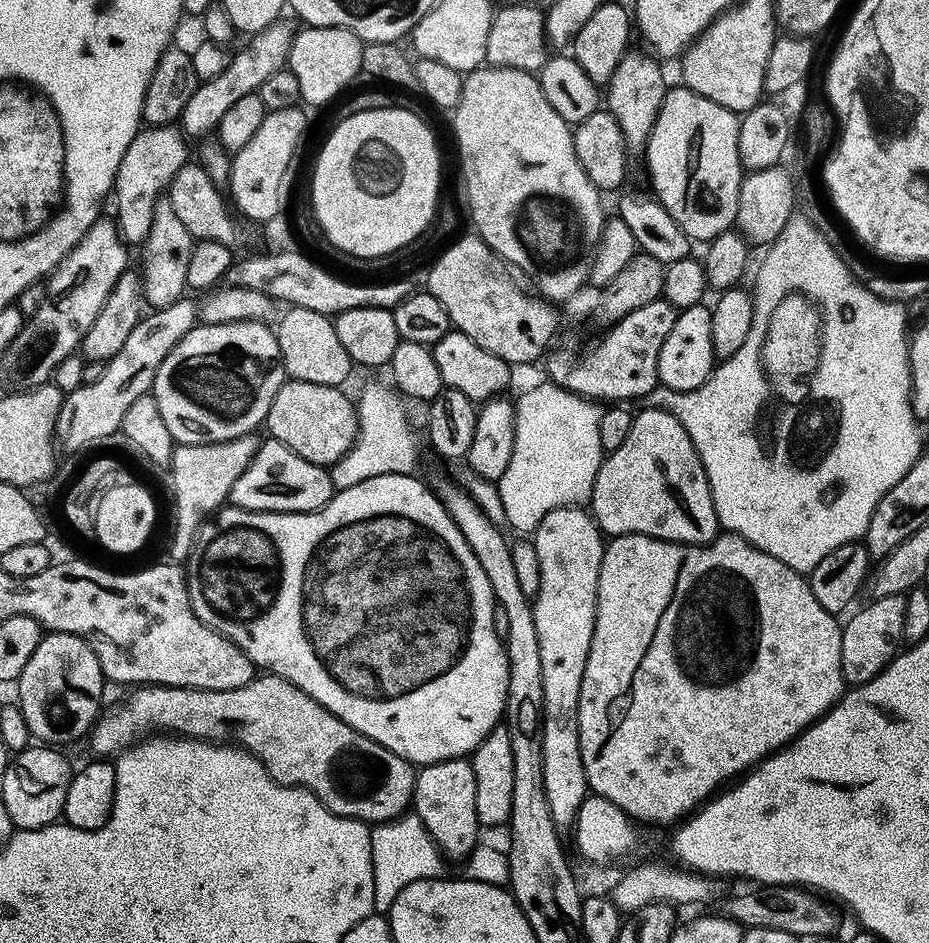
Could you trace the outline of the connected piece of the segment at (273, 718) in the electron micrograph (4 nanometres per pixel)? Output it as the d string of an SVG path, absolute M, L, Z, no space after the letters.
M260 674L238 690L198 690L197 688L166 688L163 684L136 686L117 708L97 719L91 733L92 748L100 758L115 758L133 744L156 734L175 734L180 738L206 740L225 746L239 746L252 753L264 769L279 784L304 788L312 792L334 814L365 822L369 826L395 820L409 811L416 772L409 761L403 760L386 746L356 732L330 710L326 710L310 694L298 690L286 678Z

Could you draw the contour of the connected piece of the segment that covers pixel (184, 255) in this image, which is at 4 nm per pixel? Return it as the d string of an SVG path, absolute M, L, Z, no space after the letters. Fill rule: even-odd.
M162 198L154 210L154 222L150 224L150 234L145 238L144 251L144 303L155 310L170 306L185 295L188 283L186 270L190 270L190 254L194 243L194 232L189 224L182 222L174 214L174 206L167 198Z

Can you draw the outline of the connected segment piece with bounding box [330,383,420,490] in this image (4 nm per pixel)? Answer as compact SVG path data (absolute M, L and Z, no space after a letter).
M385 384L366 385L360 392L360 400L355 401L358 425L356 441L337 464L331 465L333 489L358 486L358 482L382 474L407 476L417 471L415 468L420 456L416 453L416 432L408 421L408 412L404 409L405 401L395 387Z

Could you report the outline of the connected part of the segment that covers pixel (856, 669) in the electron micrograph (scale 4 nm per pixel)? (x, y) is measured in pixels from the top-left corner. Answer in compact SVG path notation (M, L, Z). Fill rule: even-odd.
M877 596L868 600L861 612L849 618L842 628L842 674L849 685L870 682L892 661L902 644L902 614L906 614L904 596Z

